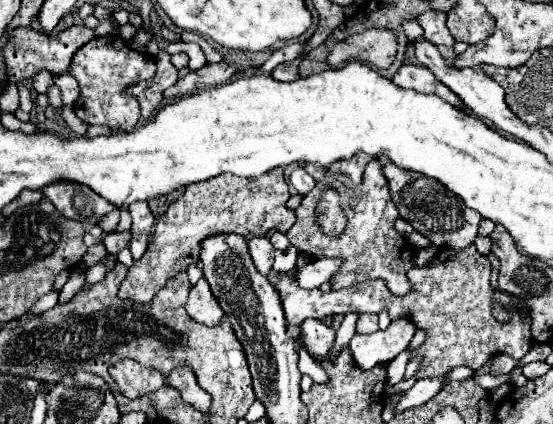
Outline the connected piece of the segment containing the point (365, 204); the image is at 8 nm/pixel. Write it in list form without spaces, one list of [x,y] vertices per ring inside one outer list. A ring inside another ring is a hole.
[[[374,159],[368,163],[364,171],[364,179],[360,187],[348,189],[342,187],[340,183],[334,183],[334,187],[340,193],[342,199],[342,209],[346,211],[348,217],[348,229],[340,237],[324,237],[314,225],[314,203],[316,197],[328,187],[328,179],[316,181],[314,189],[302,199],[300,207],[296,209],[296,223],[292,229],[288,229],[286,237],[290,243],[310,259],[320,259],[320,257],[338,257],[342,259],[340,269],[330,277],[332,289],[344,289],[344,287],[354,287],[356,283],[368,281],[368,279],[384,279],[388,283],[388,289],[394,295],[406,295],[412,291],[412,285],[408,281],[408,271],[414,267],[412,265],[412,245],[394,229],[394,221],[398,219],[398,209],[394,207],[390,193],[388,193],[388,181],[382,173],[380,163]]]

